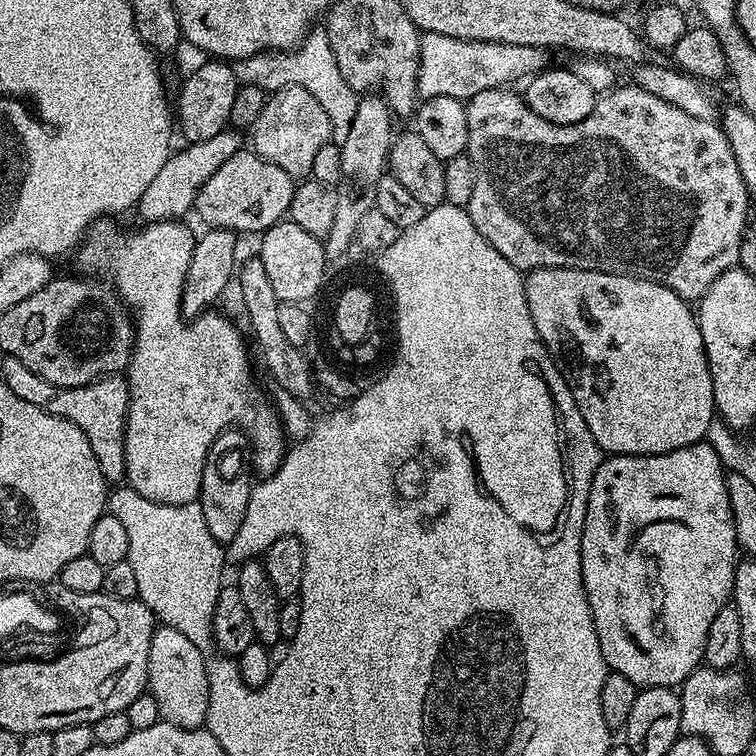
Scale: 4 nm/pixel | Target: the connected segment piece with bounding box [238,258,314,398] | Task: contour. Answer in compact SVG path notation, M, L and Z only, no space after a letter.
M252 258L239 265L238 284L240 280L240 300L244 303L244 312L248 315L248 324L252 327L252 336L256 339L256 348L260 351L260 360L266 371L272 375L273 385L289 392L291 396L305 398L314 391L312 369L304 348L294 346L286 338L282 326L278 322L279 298L270 286L270 277L266 274L266 266L258 258Z

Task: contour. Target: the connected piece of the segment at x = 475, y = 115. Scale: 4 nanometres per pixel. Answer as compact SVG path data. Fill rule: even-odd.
M635 82L623 84L624 83L621 83L619 86L603 93L603 95L597 99L591 114L586 118L582 118L582 122L574 122L573 124L555 124L554 122L546 122L546 118L538 118L538 114L534 114L534 110L530 110L530 106L524 100L523 95L521 95L519 91L513 90L508 86L482 90L482 94L474 94L470 97L466 101L466 126L468 127L468 147L466 149L466 154L474 162L477 175L474 178L474 194L470 194L470 202L467 207L468 216L474 222L474 226L478 226L478 234L482 234L482 238L486 238L486 242L490 242L490 246L494 246L494 250L498 250L498 254L502 254L506 258L506 262L510 262L518 269L581 268L582 270L594 270L595 272L617 272L619 276L640 276L643 280L654 280L659 284L666 285L681 296L683 300L689 302L699 301L700 297L706 294L708 287L712 285L727 268L737 267L738 250L740 249L740 243L744 241L746 235L746 229L744 229L744 227L748 224L748 202L750 202L750 195L746 182L743 181L742 173L738 168L738 162L735 161L730 142L727 140L727 136L719 123L703 120L702 118L694 118L691 114L686 114L686 110L678 110L678 106L674 106L670 102L664 102L662 98L658 98L655 94L650 94L650 90L644 90L638 87Z

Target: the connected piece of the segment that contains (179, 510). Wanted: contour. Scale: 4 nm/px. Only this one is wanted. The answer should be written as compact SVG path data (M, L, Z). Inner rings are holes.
M118 486L109 493L106 508L109 515L118 518L126 529L130 545L127 561L136 577L137 597L158 618L164 608L204 608L204 620L200 616L168 616L162 622L165 627L186 634L194 646L211 649L214 641L210 619L224 584L225 549L206 529L199 501L156 503L142 498L133 488Z

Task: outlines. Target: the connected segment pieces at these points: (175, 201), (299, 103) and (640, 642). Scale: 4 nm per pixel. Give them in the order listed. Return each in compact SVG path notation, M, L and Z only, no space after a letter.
M225 130L214 134L214 138L185 143L185 148L177 147L142 194L138 205L141 221L180 220L187 212L191 213L196 203L196 194L206 178L210 178L210 174L214 174L214 170L218 170L226 158L234 158L234 154L241 151L240 136L239 131Z
M286 86L265 99L262 114L253 122L250 135L251 151L266 162L274 162L274 166L286 170L293 181L299 182L311 177L315 155L332 140L332 123L314 94L302 90L302 86Z
M707 442L682 446L678 450L670 450L666 454L653 456L613 456L601 459L592 475L590 494L586 502L584 529L580 539L580 557L582 558L582 578L586 598L590 602L590 610L594 618L594 626L598 634L598 642L602 646L604 660L611 671L622 674L634 682L637 689L671 688L684 683L697 668L701 667L706 646L706 634L710 634L710 622L718 615L724 605L729 603L732 594L732 583L736 577L738 563L738 547L736 544L734 518L730 510L730 502L726 494L724 477L726 469L718 454Z

